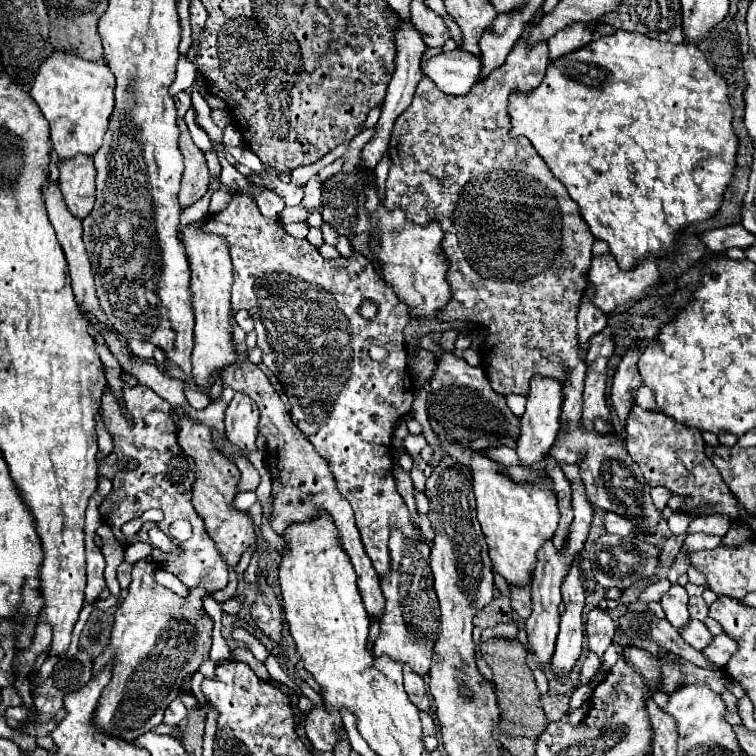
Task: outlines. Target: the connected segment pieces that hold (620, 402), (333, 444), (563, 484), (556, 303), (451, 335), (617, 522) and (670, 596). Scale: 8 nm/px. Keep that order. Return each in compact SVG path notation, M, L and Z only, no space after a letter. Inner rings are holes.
M637 348L627 352L625 358L619 362L619 368L613 376L611 404L621 420L621 426L625 426L627 414L629 414L631 406L635 404L637 388L643 386L643 380L639 378L639 372L637 372L637 360L641 354L643 354L643 350L637 350Z
M235 194L229 206L217 214L211 214L203 230L207 234L219 234L225 238L233 262L233 310L245 308L255 322L257 346L263 350L263 364L279 378L283 390L291 404L293 424L309 438L321 458L327 460L339 494L349 500L355 512L357 528L365 546L367 556L373 562L373 568L379 576L387 576L389 568L389 532L399 528L407 538L419 540L415 532L409 510L395 488L391 474L391 442L393 430L399 418L407 416L413 404L413 384L407 372L407 350L403 340L403 328L409 324L409 312L395 292L379 280L373 264L363 254L351 254L349 258L327 260L319 254L315 246L307 240L293 238L285 234L279 220L265 218L255 200L249 194ZM365 300L377 304L379 312L373 320L365 320L359 314L359 308ZM369 344L383 346L387 358L377 362L369 356Z
M547 458L547 468L545 468L545 476L551 478L553 482L553 490L557 494L559 500L559 512L561 512L561 520L559 526L555 530L553 542L557 548L561 548L565 544L565 536L569 532L569 526L573 522L573 510L571 510L571 482L565 478L563 470L559 468L559 462L555 458Z
M541 12L535 16L535 20L531 24L527 24L525 34L519 38L519 42L513 46L513 50L509 52L505 64L497 70L493 70L489 74L487 80L475 84L471 88L471 94L463 94L463 96L447 96L443 94L439 88L435 88L433 82L429 82L425 76L421 78L421 82L417 84L415 96L411 106L395 120L393 132L391 132L391 144L389 144L389 158L391 158L391 168L389 168L389 178L387 178L387 198L385 198L385 206L387 210L393 208L401 208L407 214L407 220L413 224L427 224L431 220L437 220L443 228L443 240L441 240L441 250L445 254L445 258L449 258L449 270L447 270L447 284L451 288L451 300L447 302L447 306L443 306L443 310L437 312L437 320L441 322L453 322L453 320L463 320L463 322L473 322L477 326L481 326L481 330L485 332L485 340L481 344L481 366L487 372L487 378L491 382L491 388L495 388L499 394L527 394L529 390L529 380L533 374L543 374L543 376L553 376L563 380L563 412L561 412L561 420L573 420L579 422L581 418L581 410L583 410L583 382L585 382L585 372L587 372L587 364L581 360L579 354L579 346L577 346L577 334L575 334L575 318L577 318L577 310L583 298L583 292L587 288L587 270L591 266L591 246L595 242L595 236L589 232L589 228L585 226L583 218L579 216L577 204L571 200L571 196L567 194L565 186L551 174L551 170L547 168L547 164L543 162L543 158L535 152L535 148L531 146L531 142L527 138L511 138L509 130L511 130L511 120L509 120L509 112L507 112L507 98L513 90L533 90L539 86L539 82L545 76L547 70L547 62L549 62L549 48L547 42L539 42L537 46L531 46L527 42L529 38L529 30L535 26L535 22L541 18Z
M449 329L442 333L442 339L438 342L438 345L445 351L453 351L455 346L454 343L456 341L456 336L458 336L459 332L454 329Z
M607 512L603 516L603 526L611 534L619 534L619 536L631 536L631 534L635 534L635 526L627 518L623 518L619 514L613 514L613 512Z
M673 584L663 596L661 596L661 606L665 610L665 616L669 616L667 620L671 622L671 626L675 628L683 628L689 622L689 612L687 612L687 592L683 586Z

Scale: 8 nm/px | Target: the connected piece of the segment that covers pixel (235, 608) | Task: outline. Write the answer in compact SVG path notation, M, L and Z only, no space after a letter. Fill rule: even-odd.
M233 596L233 598L225 600L225 602L221 602L219 606L221 606L221 612L223 612L223 614L235 616L235 614L239 614L239 610L241 610L241 604L243 604L243 598L241 598L241 596Z

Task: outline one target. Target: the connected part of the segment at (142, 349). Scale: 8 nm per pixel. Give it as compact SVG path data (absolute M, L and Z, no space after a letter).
M129 340L127 342L131 346L131 352L139 358L151 358L153 356L153 350L155 346L151 342L143 342L143 340Z

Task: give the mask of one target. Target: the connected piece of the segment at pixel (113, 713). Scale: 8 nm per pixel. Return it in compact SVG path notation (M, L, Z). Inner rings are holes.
M139 560L133 564L133 582L129 586L127 598L121 602L121 606L115 612L111 642L93 664L93 672L97 672L107 664L109 658L115 658L111 682L105 686L99 700L99 708L95 710L95 724L101 730L107 730L111 736L123 738L127 742L133 742L139 734L145 734L163 722L163 714L179 694L181 682L185 680L185 676L195 674L199 670L203 660L209 656L213 642L211 632L215 622L203 608L203 598L211 594L199 588L191 588L185 598L173 594L171 590L153 580L153 574L161 568L163 566L159 566L159 562L151 560Z

